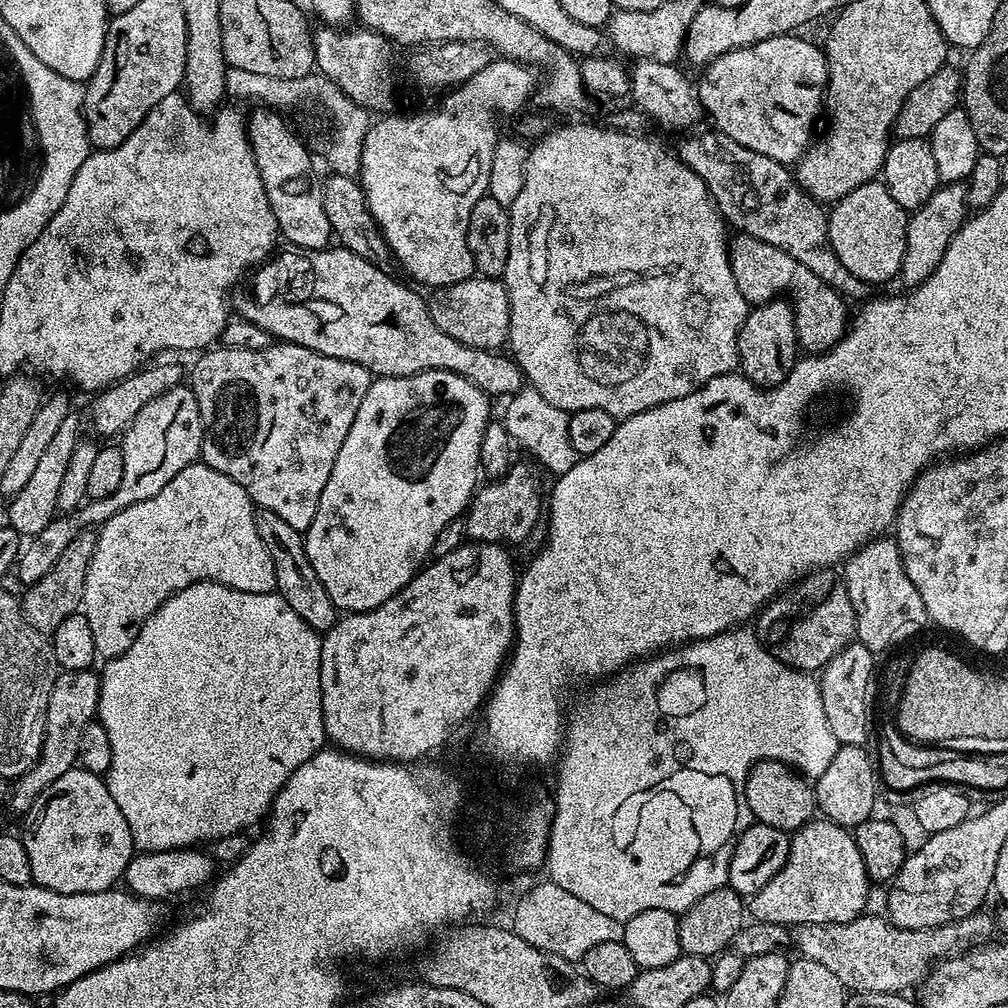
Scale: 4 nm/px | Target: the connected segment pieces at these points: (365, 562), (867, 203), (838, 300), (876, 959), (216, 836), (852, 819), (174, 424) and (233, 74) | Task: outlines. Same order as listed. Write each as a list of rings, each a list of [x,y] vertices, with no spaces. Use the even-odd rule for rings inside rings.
[[[430,370],[413,376],[382,376],[373,379],[370,390],[366,390],[366,398],[362,398],[362,406],[358,406],[358,414],[354,414],[354,426],[350,426],[350,434],[346,434],[346,442],[342,442],[338,458],[334,458],[334,470],[330,470],[326,490],[322,490],[322,498],[318,498],[318,514],[314,514],[314,522],[310,522],[308,531],[303,533],[306,558],[310,566],[314,566],[314,574],[318,574],[318,582],[322,582],[326,594],[330,594],[330,602],[334,602],[334,606],[341,613],[369,612],[401,592],[432,556],[434,538],[438,530],[442,530],[442,526],[446,526],[451,520],[461,519],[465,515],[468,503],[478,487],[476,475],[481,475],[482,472],[480,447],[482,434],[490,423],[488,404],[490,397],[474,382],[456,372]]]
[[[879,179],[850,190],[850,194],[833,203],[828,212],[828,241],[834,254],[838,254],[838,262],[867,284],[879,286],[887,280],[895,281],[900,274],[902,254],[906,254],[909,215],[909,209],[898,206]]]
[[[736,234],[731,237],[728,245],[728,261],[734,282],[738,282],[738,294],[746,298],[748,305],[766,304],[781,294],[786,294],[796,319],[796,343],[805,353],[823,354],[844,337],[850,324],[849,305],[845,297],[826,286],[818,274],[806,270],[802,262],[778,250],[778,246],[770,246],[770,242],[762,242],[753,236]]]
[[[979,910],[937,928],[900,929],[883,915],[865,914],[841,924],[798,924],[791,929],[792,944],[805,960],[826,966],[853,993],[907,993],[923,984],[934,965],[949,954],[987,944],[997,935],[991,911]]]
[[[203,580],[197,584],[186,586],[180,592],[172,593],[172,597],[166,602],[162,602],[162,606],[158,606],[158,610],[154,610],[154,614],[150,614],[150,618],[146,618],[146,622],[142,626],[142,630],[138,634],[138,638],[134,638],[134,642],[130,646],[130,650],[126,650],[122,655],[115,656],[113,660],[107,661],[103,665],[104,672],[99,673],[100,677],[100,697],[98,698],[98,723],[106,730],[106,738],[110,742],[110,764],[106,773],[106,783],[110,790],[110,798],[114,798],[114,802],[118,802],[118,806],[122,810],[122,818],[126,818],[126,826],[130,826],[130,834],[132,835],[132,843],[141,852],[165,852],[166,850],[174,850],[175,848],[191,848],[193,846],[203,845],[205,842],[213,840],[221,840],[223,836],[229,836],[235,832],[244,832],[248,830],[255,820],[263,821],[269,815],[271,806],[276,800],[276,796],[282,790],[282,786],[290,778],[290,774],[294,774],[294,770],[298,770],[298,766],[302,766],[302,762],[306,762],[325,747],[326,737],[324,734],[324,715],[322,714],[322,686],[320,685],[320,641],[321,633],[314,631],[306,622],[302,622],[302,618],[298,618],[298,614],[294,614],[290,602],[286,602],[279,592],[267,592],[266,594],[246,594],[246,590],[234,590],[230,586],[222,586],[216,584],[213,580]]]
[[[843,744],[835,752],[830,766],[816,778],[814,795],[819,813],[832,823],[853,829],[862,822],[871,819],[876,804],[876,784],[878,772],[872,757],[863,745]]]
[[[191,387],[172,388],[146,402],[146,406],[138,410],[136,417],[124,429],[118,446],[122,450],[122,482],[118,490],[114,490],[110,498],[88,500],[75,511],[57,515],[45,528],[38,530],[38,534],[23,545],[14,565],[14,576],[21,580],[21,585],[27,586],[38,582],[38,578],[46,578],[54,562],[58,562],[62,550],[66,550],[78,534],[99,529],[100,525],[114,518],[114,514],[126,510],[126,506],[134,506],[134,502],[154,498],[154,494],[158,494],[158,490],[162,490],[174,474],[197,463],[204,446],[204,423]]]
[[[227,67],[225,72],[226,96],[240,100],[256,100],[254,102],[267,107],[281,107],[280,104],[294,104],[304,96],[310,96],[317,114],[324,119],[325,126],[319,128],[316,136],[307,139],[309,151],[320,157],[331,167],[335,174],[352,178],[359,177],[361,170],[362,146],[366,134],[373,125],[372,114],[368,109],[358,106],[341,90],[336,82],[319,72],[304,75],[298,79],[275,78],[266,74],[253,74],[250,70]]]

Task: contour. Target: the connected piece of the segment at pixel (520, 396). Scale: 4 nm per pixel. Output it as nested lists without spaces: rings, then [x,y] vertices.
[[[530,386],[521,387],[507,399],[502,423],[513,441],[528,450],[551,475],[566,473],[579,460],[577,452],[570,443],[570,414],[560,407],[550,406],[536,390]]]

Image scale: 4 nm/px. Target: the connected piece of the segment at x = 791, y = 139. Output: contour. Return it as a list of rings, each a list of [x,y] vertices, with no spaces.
[[[785,34],[766,38],[757,44],[745,48],[734,48],[714,58],[703,69],[700,84],[695,85],[700,106],[716,119],[715,127],[724,132],[738,146],[746,146],[750,150],[758,150],[758,154],[766,154],[766,158],[774,158],[780,164],[792,166],[808,150],[814,139],[812,127],[816,124],[816,115],[821,115],[822,105],[826,100],[828,86],[828,60],[824,57],[824,49],[819,43],[811,44],[803,40],[800,34]]]

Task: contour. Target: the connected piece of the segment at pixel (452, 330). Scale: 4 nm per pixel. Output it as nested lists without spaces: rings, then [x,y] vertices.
[[[474,274],[468,280],[435,289],[431,295],[427,297],[430,318],[434,318],[434,323],[438,330],[442,330],[442,334],[450,334],[450,338],[475,348],[500,350],[507,345],[510,298],[503,279],[488,274]]]

